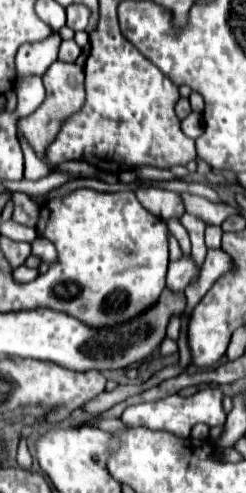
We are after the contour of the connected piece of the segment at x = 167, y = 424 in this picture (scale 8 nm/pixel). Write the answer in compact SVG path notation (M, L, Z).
M204 388L204 390L200 390L188 398L174 394L174 396L168 396L164 400L158 400L158 402L136 404L136 406L130 406L124 410L122 422L126 426L148 426L150 430L164 430L164 432L176 434L180 438L188 438L190 430L198 422L204 422L208 426L218 426L218 424L226 422L226 414L222 410L222 392L220 392L220 388Z

